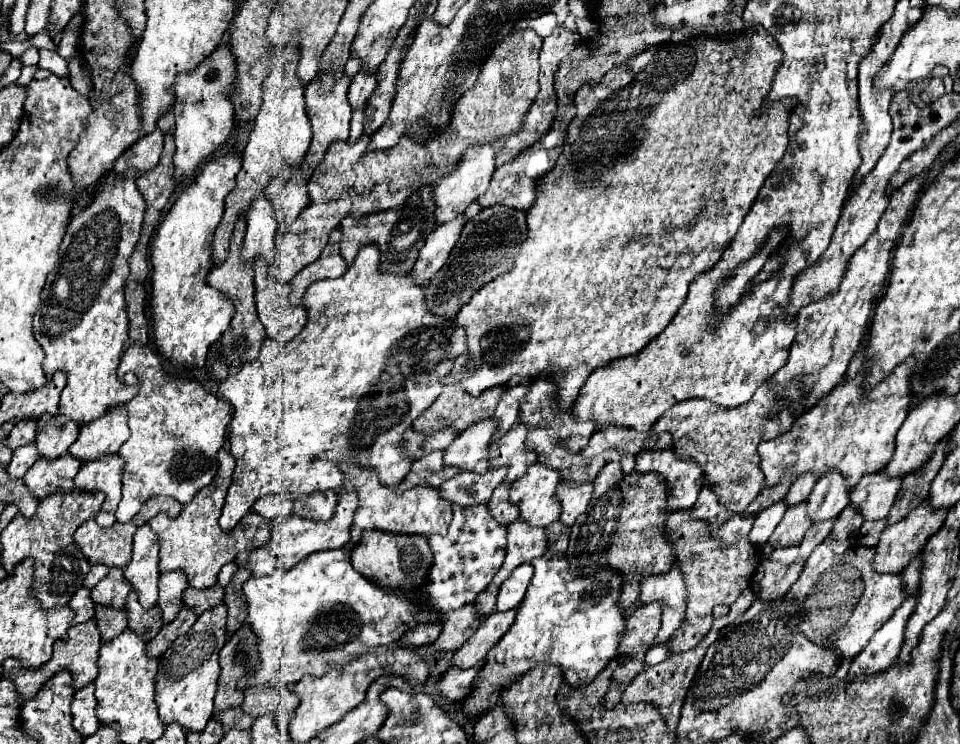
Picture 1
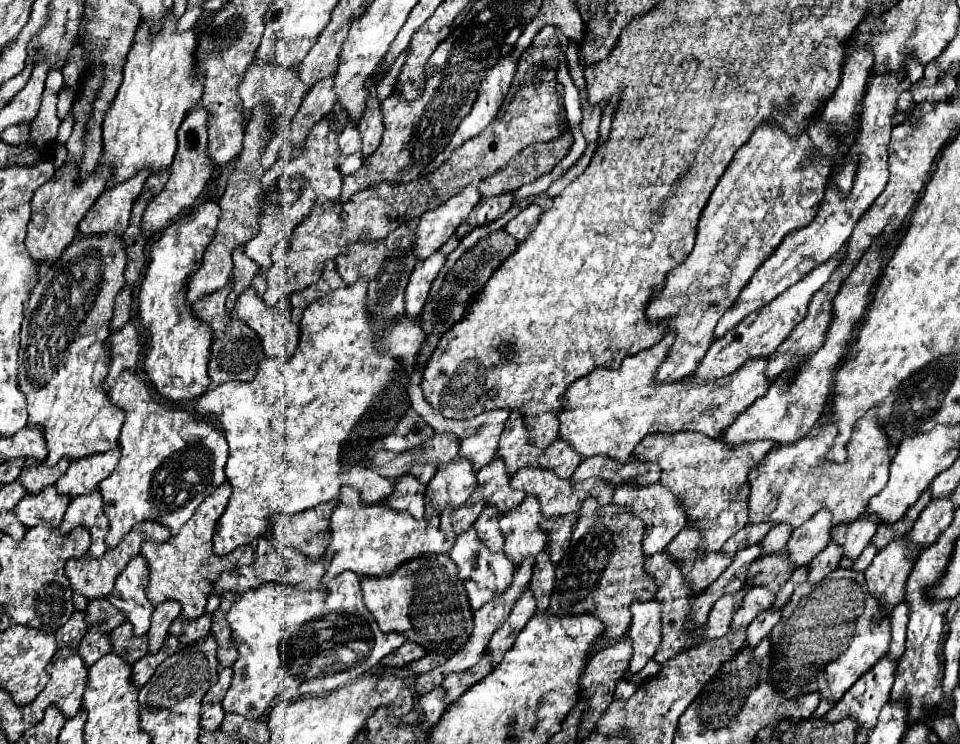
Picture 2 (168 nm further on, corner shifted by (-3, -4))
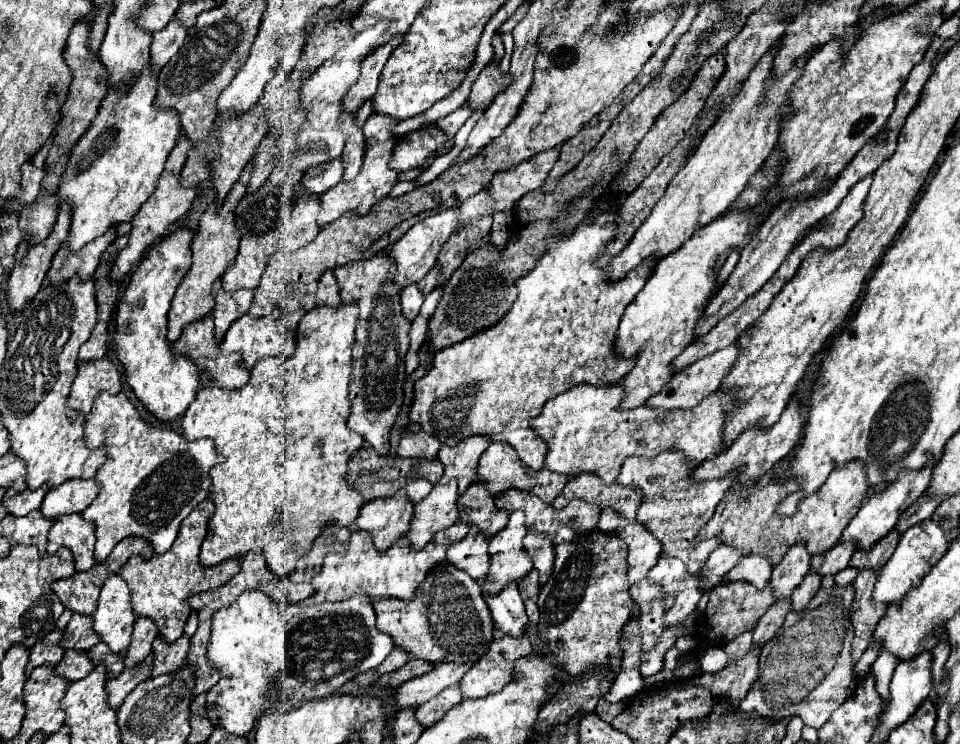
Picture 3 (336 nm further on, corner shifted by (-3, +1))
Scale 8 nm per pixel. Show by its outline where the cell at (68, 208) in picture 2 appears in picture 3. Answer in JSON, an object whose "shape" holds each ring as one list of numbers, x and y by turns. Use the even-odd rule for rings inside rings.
{"shape":[[66,204,60,206,60,214,58,214,58,220,52,228,52,232,48,234,46,240,38,242,38,244,26,244,24,240,18,244,18,252,16,252,16,266,10,274,10,280,8,280,8,288,6,288,6,294,8,294,8,304,12,308,12,312,16,310,22,310,26,306,26,302,30,302,36,292,40,290,40,284,42,280,46,278,46,272,50,270,50,264,52,264,52,256,58,252,60,244,66,240,70,232,70,208,66,208]]}

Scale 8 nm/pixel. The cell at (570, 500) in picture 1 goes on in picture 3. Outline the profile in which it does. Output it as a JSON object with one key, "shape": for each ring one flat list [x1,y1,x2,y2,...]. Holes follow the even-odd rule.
{"shape":[[528,530,528,536,524,540,524,548,532,556,534,568,540,572,540,582,546,584,546,580,552,574,552,566,554,566,554,546,552,546,552,540,542,536,540,532]]}

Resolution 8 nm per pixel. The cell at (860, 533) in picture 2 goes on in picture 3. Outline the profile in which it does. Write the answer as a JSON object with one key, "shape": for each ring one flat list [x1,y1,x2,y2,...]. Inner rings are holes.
{"shape":[[838,542,830,552,824,552,822,556,812,556,812,570,824,574,836,574,844,570,850,562,850,556,854,554,856,544,854,542]]}

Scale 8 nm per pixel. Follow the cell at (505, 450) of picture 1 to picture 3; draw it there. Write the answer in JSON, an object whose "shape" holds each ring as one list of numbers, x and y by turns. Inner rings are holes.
{"shape":[[482,480,470,484,470,488,458,498,458,510,460,522,476,524,486,536,494,536,502,530,510,516,506,510,496,508,494,496,486,492,486,484,482,484]]}

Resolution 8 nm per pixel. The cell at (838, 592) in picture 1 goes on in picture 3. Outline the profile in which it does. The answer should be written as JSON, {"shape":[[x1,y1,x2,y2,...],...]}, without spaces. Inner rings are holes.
{"shape":[[834,584,828,594,826,588,820,588,802,612,788,612,782,628,762,648,758,680,740,702,744,712,766,718,800,716,806,726,814,728,820,728,830,718,858,684,854,662,850,660,854,628,848,618,854,596,852,584]]}

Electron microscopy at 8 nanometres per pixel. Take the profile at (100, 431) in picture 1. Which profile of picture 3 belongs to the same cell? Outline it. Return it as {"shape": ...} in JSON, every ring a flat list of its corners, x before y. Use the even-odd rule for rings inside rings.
{"shape":[[96,476,90,480,70,480,66,484,60,484,58,488,52,488,46,494,42,502,42,514,56,520,62,514,82,512,96,498,98,490,100,484]]}

